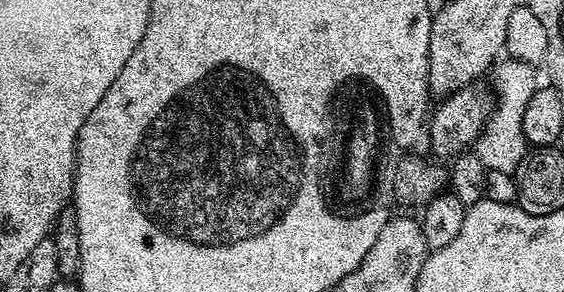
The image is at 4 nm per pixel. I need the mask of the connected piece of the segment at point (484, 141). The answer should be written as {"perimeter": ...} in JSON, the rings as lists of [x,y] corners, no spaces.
{"perimeter":[[[505,58],[492,71],[493,82],[499,96],[499,106],[492,109],[488,115],[481,133],[475,143],[475,152],[479,160],[483,160],[486,171],[505,172],[512,175],[517,169],[519,160],[523,160],[527,143],[525,133],[522,132],[523,109],[527,106],[537,87],[537,80],[533,72],[534,67],[527,62]]]}

